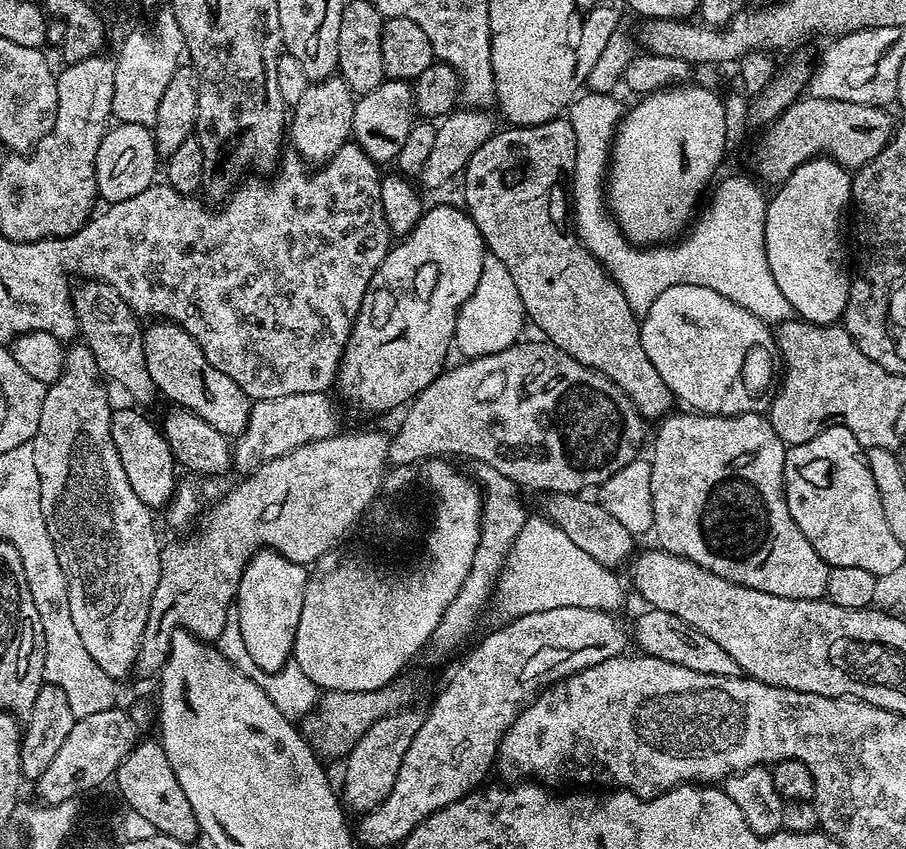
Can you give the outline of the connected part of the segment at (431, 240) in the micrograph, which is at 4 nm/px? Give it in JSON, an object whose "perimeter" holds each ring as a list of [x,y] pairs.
{"perimeter":[[[429,207],[416,231],[395,245],[372,279],[371,291],[365,296],[352,326],[351,341],[340,359],[338,389],[350,403],[361,404],[368,412],[403,409],[445,371],[449,363],[448,351],[452,352],[454,348],[455,322],[460,307],[474,294],[486,259],[486,245],[480,228],[471,215],[460,208]]]}

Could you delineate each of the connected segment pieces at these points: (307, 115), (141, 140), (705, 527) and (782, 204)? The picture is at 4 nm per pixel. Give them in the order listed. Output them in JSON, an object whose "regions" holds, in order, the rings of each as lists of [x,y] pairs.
{"regions":[[[[339,74],[328,80],[309,83],[306,94],[298,98],[290,112],[290,140],[296,143],[295,151],[301,160],[312,166],[323,166],[343,144],[349,143],[356,101],[352,87]]],[[[121,123],[109,127],[102,138],[102,146],[98,146],[96,159],[96,191],[99,199],[108,204],[117,204],[142,194],[157,179],[156,160],[156,138],[151,127]]],[[[684,410],[681,416],[670,414],[659,423],[656,432],[656,445],[652,448],[650,463],[650,493],[653,495],[653,525],[654,535],[660,539],[659,547],[665,552],[681,556],[683,560],[694,562],[700,568],[718,574],[735,584],[741,584],[754,590],[762,590],[766,594],[774,594],[791,600],[818,600],[826,593],[828,570],[830,565],[810,546],[806,534],[798,530],[794,518],[790,518],[790,510],[786,506],[784,497],[784,463],[788,457],[786,445],[780,441],[778,434],[774,434],[774,426],[768,421],[767,415],[759,412],[747,412],[741,416],[709,416],[707,414],[693,414]]],[[[827,158],[809,160],[807,164],[798,166],[790,179],[784,181],[782,187],[777,191],[781,192],[777,194],[776,201],[773,199],[768,205],[765,244],[768,247],[769,260],[772,272],[775,274],[775,281],[778,282],[782,294],[786,294],[793,313],[799,319],[810,324],[835,325],[843,317],[846,306],[848,305],[848,291],[852,289],[853,277],[850,275],[850,272],[848,276],[848,244],[844,241],[844,211],[847,210],[848,203],[854,200],[854,192],[852,196],[852,180],[848,176],[851,176],[849,169],[843,168],[842,165],[836,163],[834,160]]]]}

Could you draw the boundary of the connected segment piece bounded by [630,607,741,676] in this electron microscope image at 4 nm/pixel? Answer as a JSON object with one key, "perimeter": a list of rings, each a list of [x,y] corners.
{"perimeter":[[[649,607],[633,624],[630,624],[630,636],[641,653],[653,656],[659,660],[665,660],[678,666],[686,666],[690,670],[698,670],[698,674],[714,674],[715,676],[741,675],[738,662],[714,638],[706,638],[702,630],[690,628],[682,618],[678,618],[669,612],[663,612],[654,607]]]}

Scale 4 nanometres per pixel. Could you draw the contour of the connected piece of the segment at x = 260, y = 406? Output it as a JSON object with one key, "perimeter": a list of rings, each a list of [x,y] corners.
{"perimeter":[[[307,392],[306,394],[283,396],[277,400],[255,401],[246,430],[240,436],[235,437],[234,451],[232,453],[233,465],[237,469],[240,467],[241,473],[251,474],[267,460],[285,456],[287,452],[293,452],[295,448],[300,448],[304,444],[309,444],[315,440],[325,440],[337,435],[336,408],[332,405],[330,397],[331,395],[328,392]]]}

